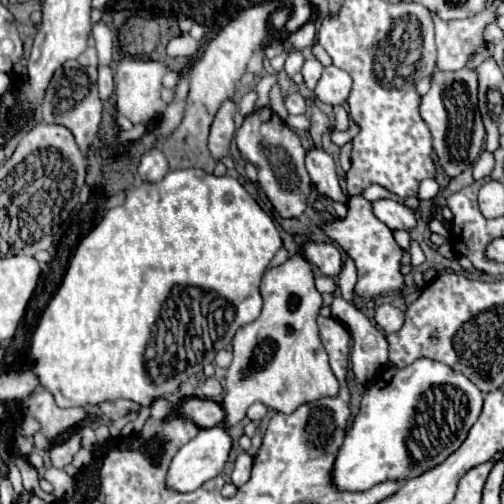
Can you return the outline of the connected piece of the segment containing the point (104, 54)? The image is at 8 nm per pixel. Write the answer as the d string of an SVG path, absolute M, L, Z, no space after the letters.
M97 22L91 32L95 40L95 48L99 54L99 64L107 66L111 62L111 50L113 50L113 32L107 28L105 22Z

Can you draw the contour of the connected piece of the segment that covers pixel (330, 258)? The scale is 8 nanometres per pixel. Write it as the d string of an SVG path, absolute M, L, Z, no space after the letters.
M305 242L301 244L301 254L325 276L341 272L341 254L331 242Z

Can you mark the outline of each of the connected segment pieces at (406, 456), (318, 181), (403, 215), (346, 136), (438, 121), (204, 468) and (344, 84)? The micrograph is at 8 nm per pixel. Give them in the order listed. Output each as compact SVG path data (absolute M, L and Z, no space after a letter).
M419 358L407 368L391 366L383 370L383 374L375 380L377 382L367 384L359 414L355 416L351 430L347 430L343 446L339 448L339 454L331 468L331 482L341 492L363 492L371 486L377 486L379 482L409 480L435 468L463 444L469 428L481 414L483 394L479 388L463 374L429 358Z
M311 146L305 154L305 166L319 192L339 202L347 200L347 196L341 192L339 182L337 182L336 164L327 152Z
M379 198L379 200L373 200L371 202L373 206L373 214L385 222L391 230L397 230L397 228L403 228L403 230L409 230L415 226L415 216L413 212L399 204L397 200L391 200L391 198Z
M351 122L351 126L349 126L349 130L340 132L336 130L331 131L330 139L333 143L337 144L338 146L342 147L346 143L351 141L351 138L357 134L357 126Z
M467 68L457 72L437 70L431 90L421 96L421 118L431 130L439 166L449 178L457 178L473 160L477 160L483 144L483 122L477 108L477 74Z
M223 426L201 428L199 434L193 440L189 440L185 446L181 446L179 452L173 456L173 462L171 462L171 466L167 470L167 478L165 478L167 488L181 492L181 494L197 490L201 484L205 484L207 480L221 474L221 470L227 462L229 450L231 450L231 438Z
M325 66L323 76L319 78L319 84L315 88L315 96L325 104L343 104L351 90L351 76L337 66Z

